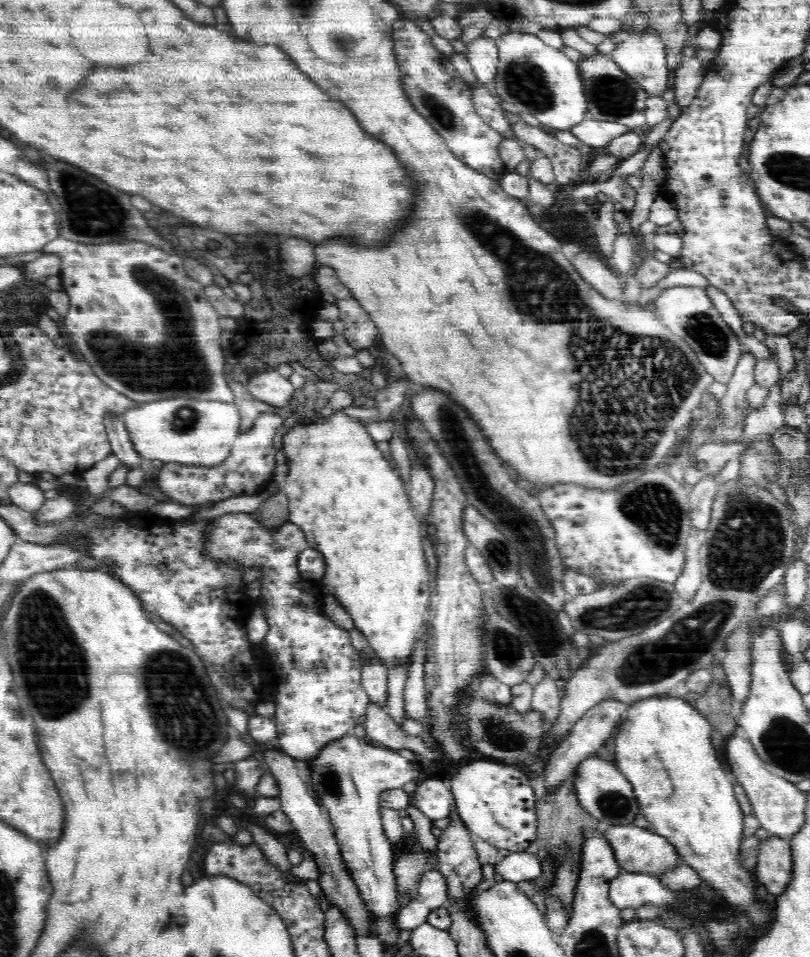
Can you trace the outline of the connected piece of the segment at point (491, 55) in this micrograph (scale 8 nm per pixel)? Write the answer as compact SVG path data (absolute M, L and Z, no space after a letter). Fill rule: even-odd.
M479 35L467 44L466 55L478 82L492 87L499 58L496 41Z

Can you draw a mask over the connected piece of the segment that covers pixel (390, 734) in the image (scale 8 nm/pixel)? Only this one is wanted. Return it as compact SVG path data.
M369 703L361 723L370 741L374 740L374 742L382 744L383 747L398 752L400 750L410 750L435 762L440 758L436 751L432 751L432 749L425 746L420 737L410 736L406 731L402 730L400 725L391 719L384 706Z

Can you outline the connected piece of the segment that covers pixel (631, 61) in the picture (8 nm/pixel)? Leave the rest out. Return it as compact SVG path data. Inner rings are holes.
M631 34L624 42L616 44L610 55L648 94L660 96L666 92L671 73L664 41L658 34Z

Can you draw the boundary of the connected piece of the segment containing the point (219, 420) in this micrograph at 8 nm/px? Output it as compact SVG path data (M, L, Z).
M164 398L142 403L138 409L121 415L130 440L140 457L154 463L159 460L196 466L218 466L227 460L231 446L241 433L240 413L234 403L193 398Z

